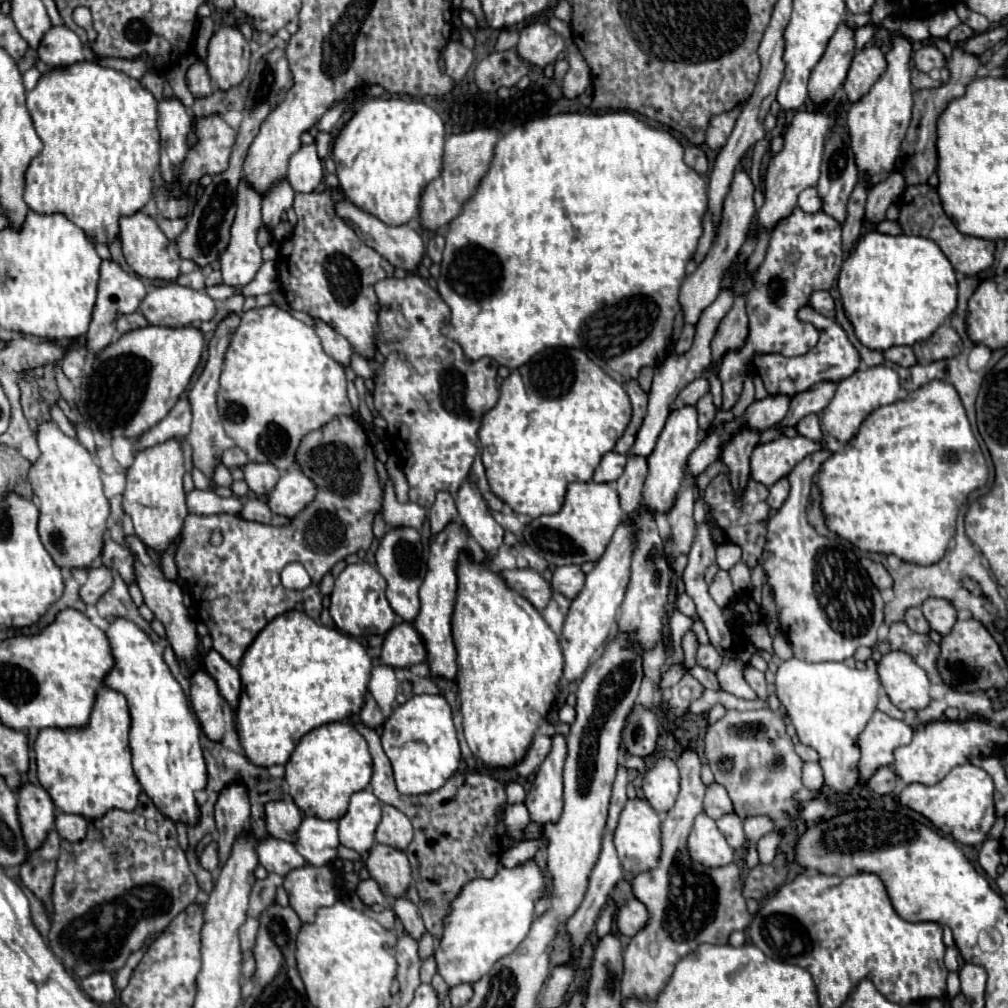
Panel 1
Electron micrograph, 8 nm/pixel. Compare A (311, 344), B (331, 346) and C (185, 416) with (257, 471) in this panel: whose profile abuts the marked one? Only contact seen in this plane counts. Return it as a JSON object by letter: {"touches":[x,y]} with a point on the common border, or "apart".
{"A":{"touches":[269,462]},"B":"apart","C":"apart"}

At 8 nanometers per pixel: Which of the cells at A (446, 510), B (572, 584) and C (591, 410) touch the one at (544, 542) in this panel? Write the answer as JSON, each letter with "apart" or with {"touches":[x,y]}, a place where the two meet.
{"A":"apart","B":{"touches":[569,564]},"C":{"touches":[563,499]}}

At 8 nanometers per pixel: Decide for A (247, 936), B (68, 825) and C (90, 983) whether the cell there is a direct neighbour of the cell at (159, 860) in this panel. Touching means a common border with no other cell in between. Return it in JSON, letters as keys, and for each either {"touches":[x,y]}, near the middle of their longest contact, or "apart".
{"A":"apart","B":{"touches":[84,836]},"C":{"touches":[96,972]}}

